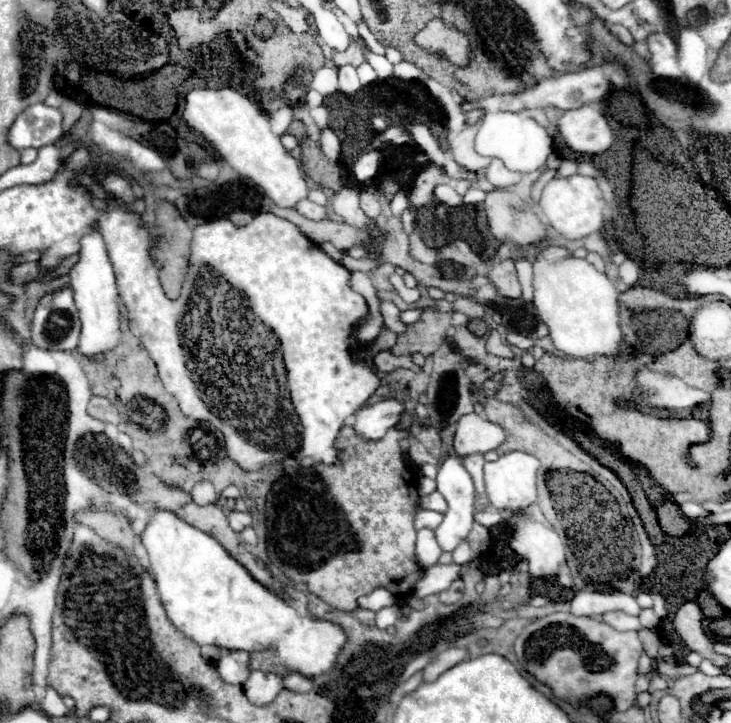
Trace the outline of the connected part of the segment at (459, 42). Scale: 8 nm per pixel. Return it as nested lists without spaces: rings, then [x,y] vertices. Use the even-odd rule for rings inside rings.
[[[432,19],[422,31],[414,35],[414,41],[456,67],[466,67],[470,63],[472,45],[468,41],[468,35],[456,27],[446,25],[442,19]]]

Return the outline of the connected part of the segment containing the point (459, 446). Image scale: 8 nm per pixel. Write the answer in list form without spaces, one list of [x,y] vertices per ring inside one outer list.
[[[470,413],[458,419],[458,429],[454,435],[454,451],[464,453],[486,453],[496,449],[504,441],[504,431],[478,415]]]

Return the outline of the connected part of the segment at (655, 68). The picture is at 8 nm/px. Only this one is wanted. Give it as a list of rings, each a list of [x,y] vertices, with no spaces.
[[[654,33],[646,39],[650,51],[650,71],[658,77],[678,77],[678,45],[666,33]]]

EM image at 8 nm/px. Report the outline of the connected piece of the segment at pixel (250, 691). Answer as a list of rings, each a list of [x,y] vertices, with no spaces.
[[[250,671],[248,681],[244,683],[244,693],[246,697],[256,703],[256,705],[264,705],[268,701],[272,701],[272,697],[276,697],[276,693],[284,689],[282,679],[276,675],[270,675],[266,671]]]

